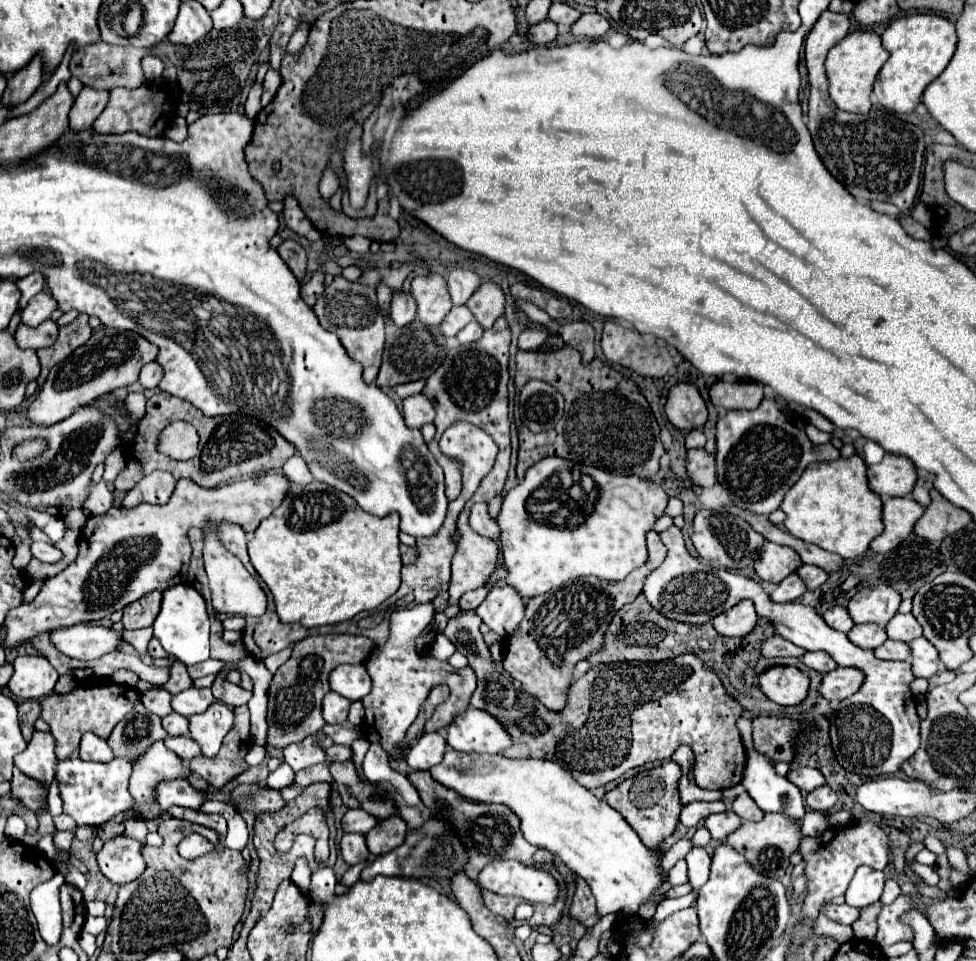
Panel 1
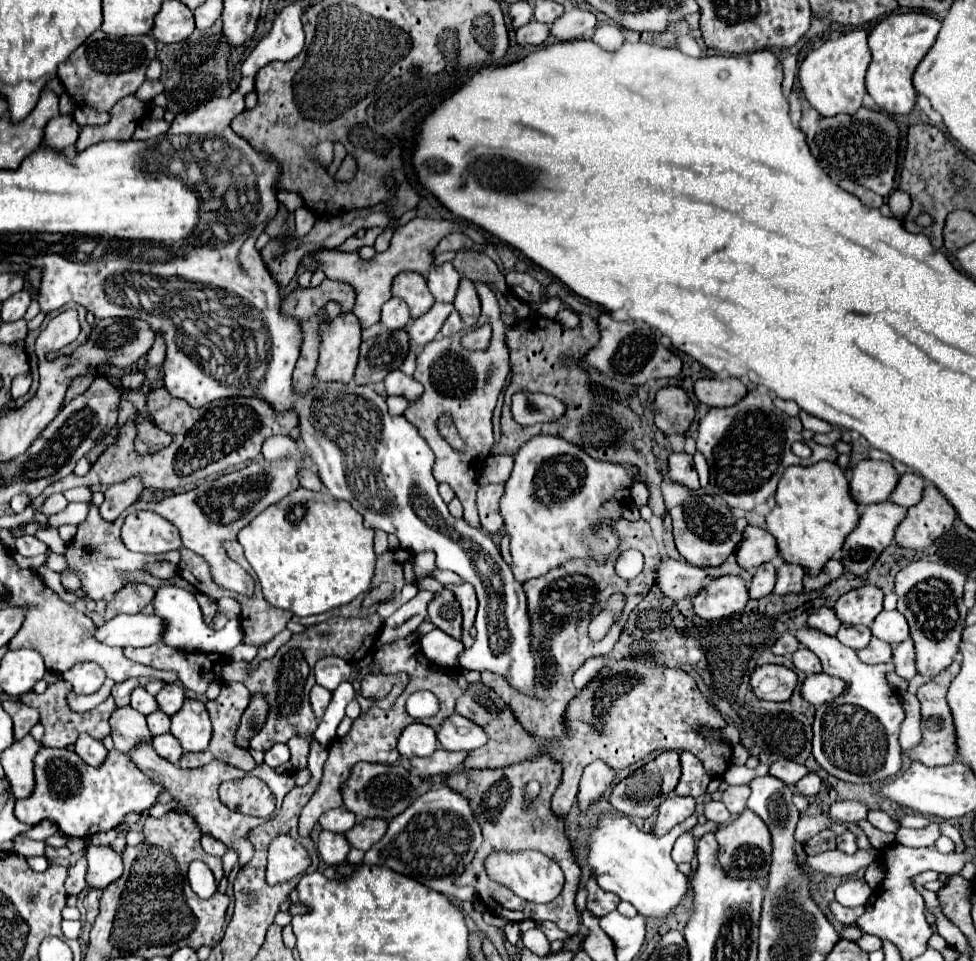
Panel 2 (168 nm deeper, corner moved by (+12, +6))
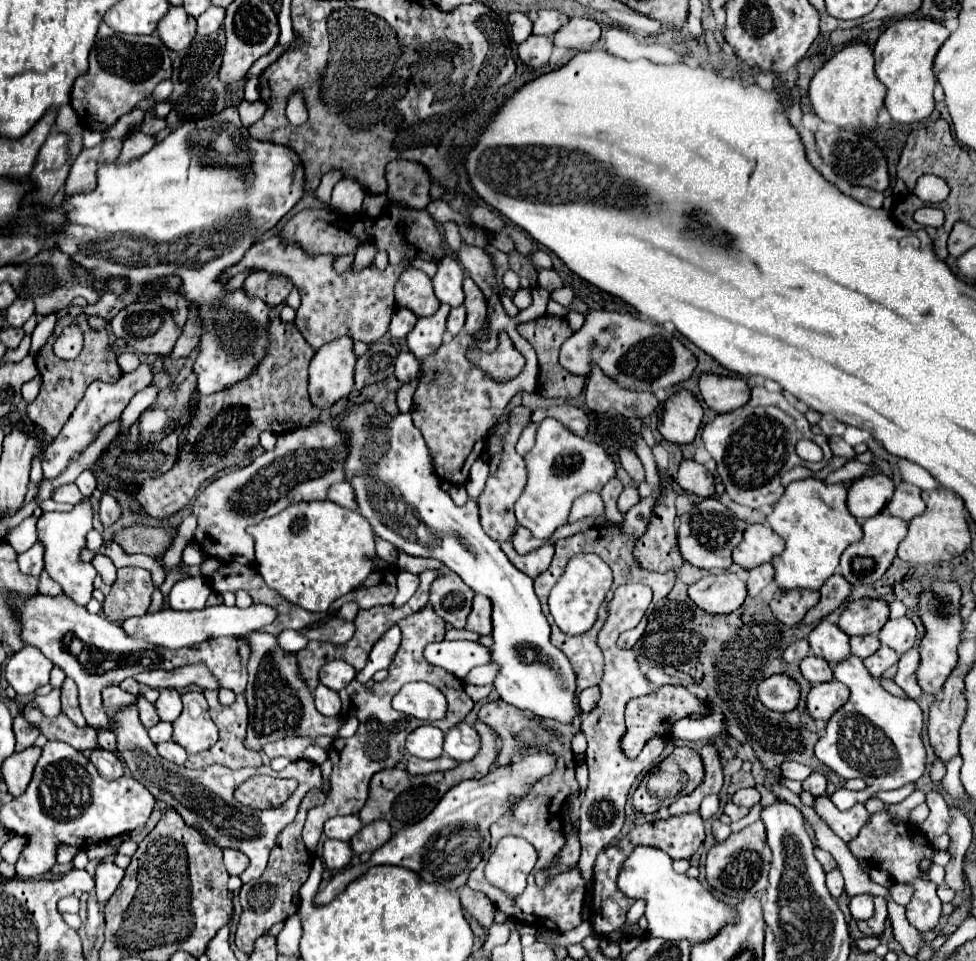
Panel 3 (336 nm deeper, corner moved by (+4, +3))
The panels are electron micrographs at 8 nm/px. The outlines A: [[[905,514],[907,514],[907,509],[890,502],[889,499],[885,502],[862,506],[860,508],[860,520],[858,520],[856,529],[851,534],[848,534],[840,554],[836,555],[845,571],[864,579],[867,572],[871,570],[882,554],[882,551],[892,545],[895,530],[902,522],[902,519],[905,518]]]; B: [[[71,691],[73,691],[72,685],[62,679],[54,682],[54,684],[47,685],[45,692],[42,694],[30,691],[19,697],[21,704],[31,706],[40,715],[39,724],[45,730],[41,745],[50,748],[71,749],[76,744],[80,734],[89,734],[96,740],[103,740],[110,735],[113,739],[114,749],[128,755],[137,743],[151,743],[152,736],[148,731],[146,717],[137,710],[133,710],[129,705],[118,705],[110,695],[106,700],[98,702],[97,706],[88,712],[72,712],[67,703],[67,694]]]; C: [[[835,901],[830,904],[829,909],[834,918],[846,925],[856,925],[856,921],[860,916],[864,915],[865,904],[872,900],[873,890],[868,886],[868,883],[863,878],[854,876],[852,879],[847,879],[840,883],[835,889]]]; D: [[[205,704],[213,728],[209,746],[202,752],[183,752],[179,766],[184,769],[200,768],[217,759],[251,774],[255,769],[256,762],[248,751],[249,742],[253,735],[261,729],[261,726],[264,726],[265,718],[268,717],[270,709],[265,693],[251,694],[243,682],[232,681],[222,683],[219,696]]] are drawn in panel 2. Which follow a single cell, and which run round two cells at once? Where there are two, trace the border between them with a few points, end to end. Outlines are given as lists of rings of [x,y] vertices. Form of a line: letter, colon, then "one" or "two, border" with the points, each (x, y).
A: one
B: two, border (117, 704), (108, 718), (110, 734)
C: two, border (834, 902), (838, 902), (846, 907), (864, 905)
D: two, border (251, 694), (247, 706), (240, 716), (234, 734), (234, 741), (240, 747), (247, 749)

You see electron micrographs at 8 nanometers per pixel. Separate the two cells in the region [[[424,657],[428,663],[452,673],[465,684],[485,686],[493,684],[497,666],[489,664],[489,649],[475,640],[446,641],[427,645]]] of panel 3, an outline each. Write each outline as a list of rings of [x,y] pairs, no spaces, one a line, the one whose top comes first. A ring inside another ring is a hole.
[[[444,639],[427,645],[424,649],[424,657],[428,663],[445,669],[457,679],[465,679],[472,668],[489,664],[489,649],[475,640],[446,641]]]
[[[486,664],[485,666],[476,666],[466,674],[463,679],[465,684],[485,686],[493,684],[495,676],[497,676],[497,666],[495,664]]]

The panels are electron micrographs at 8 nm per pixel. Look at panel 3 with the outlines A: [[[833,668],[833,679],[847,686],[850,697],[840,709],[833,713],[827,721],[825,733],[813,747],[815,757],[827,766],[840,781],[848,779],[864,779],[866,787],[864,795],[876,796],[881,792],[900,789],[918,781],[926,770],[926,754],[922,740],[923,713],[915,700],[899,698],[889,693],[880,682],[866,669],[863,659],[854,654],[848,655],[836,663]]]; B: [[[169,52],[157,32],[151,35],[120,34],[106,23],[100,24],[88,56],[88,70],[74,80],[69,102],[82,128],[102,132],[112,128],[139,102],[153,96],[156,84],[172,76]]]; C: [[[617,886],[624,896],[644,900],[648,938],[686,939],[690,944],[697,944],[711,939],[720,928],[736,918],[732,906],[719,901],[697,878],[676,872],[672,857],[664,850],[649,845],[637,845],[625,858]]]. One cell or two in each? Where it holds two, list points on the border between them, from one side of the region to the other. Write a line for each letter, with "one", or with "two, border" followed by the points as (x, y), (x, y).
A: one
B: one
C: one

